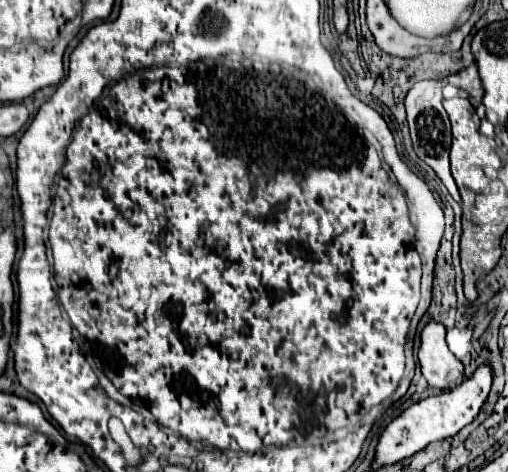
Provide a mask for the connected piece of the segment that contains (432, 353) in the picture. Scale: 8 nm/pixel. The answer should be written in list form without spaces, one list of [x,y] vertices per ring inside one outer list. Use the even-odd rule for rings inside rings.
[[[429,322],[421,332],[421,374],[431,388],[451,390],[463,382],[463,364],[449,352],[443,324]]]

